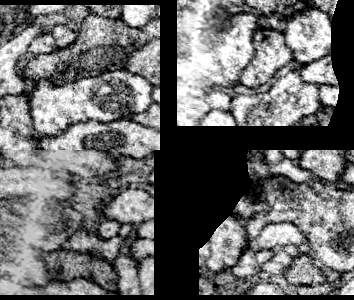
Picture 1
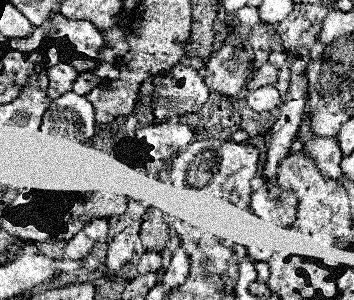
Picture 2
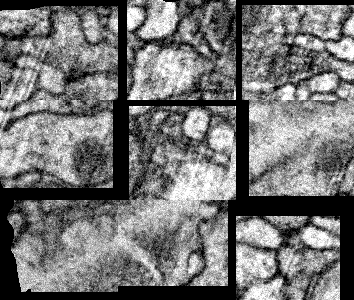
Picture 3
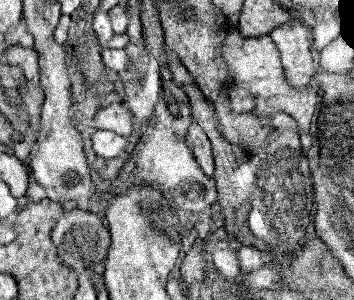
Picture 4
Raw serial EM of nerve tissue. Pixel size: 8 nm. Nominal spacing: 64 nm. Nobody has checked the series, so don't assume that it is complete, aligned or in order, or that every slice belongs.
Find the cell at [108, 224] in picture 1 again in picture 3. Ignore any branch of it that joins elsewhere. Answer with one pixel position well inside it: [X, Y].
[286, 96]

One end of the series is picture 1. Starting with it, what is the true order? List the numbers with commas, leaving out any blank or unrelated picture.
1, 2, 4, 3

